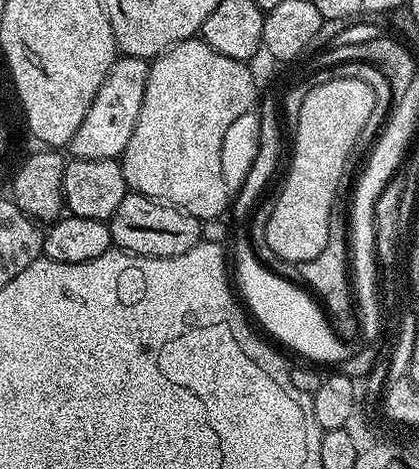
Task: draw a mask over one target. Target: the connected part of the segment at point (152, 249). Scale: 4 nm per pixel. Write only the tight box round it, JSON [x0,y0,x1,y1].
[108,193,201,258]

